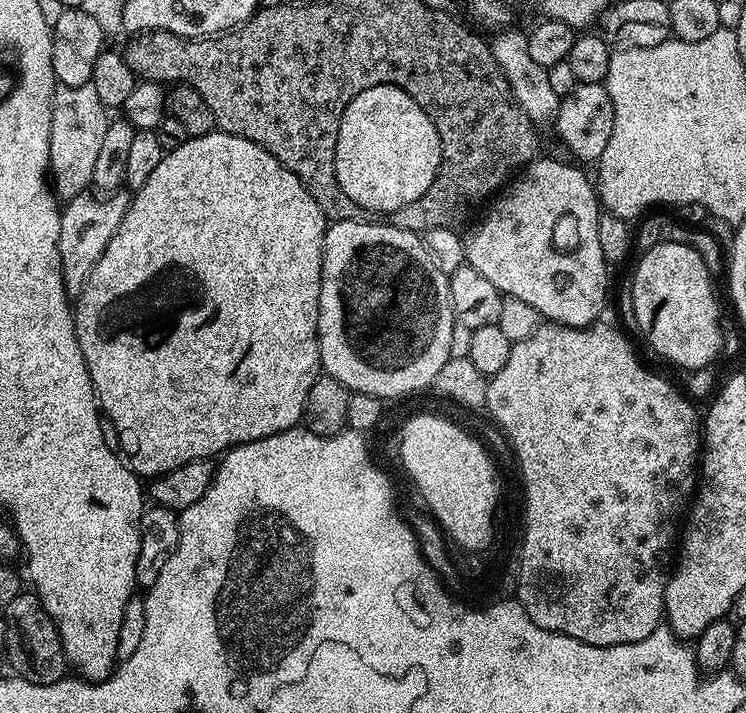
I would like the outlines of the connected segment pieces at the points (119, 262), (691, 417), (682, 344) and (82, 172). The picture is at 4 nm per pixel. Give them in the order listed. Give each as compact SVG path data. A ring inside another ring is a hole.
M217 130L205 136L193 136L186 142L182 142L182 146L178 146L178 150L165 152L162 162L158 162L158 167L151 172L150 178L146 178L146 186L135 189L134 195L129 199L128 209L118 226L118 230L114 230L114 238L110 238L110 246L106 246L102 258L98 258L98 266L94 266L86 286L80 291L79 297L75 301L74 315L76 317L78 346L82 350L82 358L86 358L86 366L92 379L92 389L96 391L97 405L106 417L110 428L110 423L112 423L112 428L116 431L117 438L120 439L121 449L119 448L119 451L128 467L137 476L141 478L164 476L170 470L178 470L178 466L186 466L186 462L191 460L219 457L230 448L236 448L246 442L258 442L262 438L270 438L270 434L285 432L297 427L303 421L304 407L306 406L306 398L310 394L310 386L314 386L316 377L321 375L322 372L320 366L320 337L316 335L316 331L318 330L318 302L320 301L320 275L322 274L322 258L324 257L325 227L326 217L322 214L318 202L314 202L314 198L308 193L308 188L293 172L286 170L286 166L282 166L282 162L278 162L278 158L271 156L262 146L229 132Z
M597 322L587 328L541 323L534 334L530 334L530 338L513 343L506 366L502 366L502 370L498 370L498 374L488 380L494 418L501 420L503 428L508 428L510 442L516 443L518 462L524 468L526 478L524 588L520 588L524 597L520 599L520 605L524 607L526 614L530 614L530 618L534 618L534 622L538 622L538 626L551 632L566 634L570 638L578 638L578 642L586 642L590 646L642 642L642 638L661 627L665 619L664 599L670 569L674 564L678 529L698 488L698 465L702 455L702 420L698 412L696 416L692 409L693 401L679 388L680 393L670 381L643 368L631 342L627 340L629 337L619 327L616 328L607 328L604 322Z
M662 242L643 249L636 273L630 279L633 292L634 313L639 331L648 344L664 360L685 370L707 368L720 352L720 308L716 305L716 292L712 289L714 277L706 270L706 262L689 244Z
M92 83L80 86L59 85L52 96L50 118L50 183L59 199L67 202L89 191L94 174L94 162L98 159L102 137L110 123L109 109L94 91Z

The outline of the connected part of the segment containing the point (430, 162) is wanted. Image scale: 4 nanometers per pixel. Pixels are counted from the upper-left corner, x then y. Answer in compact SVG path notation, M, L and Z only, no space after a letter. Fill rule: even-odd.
M379 84L347 104L335 143L335 177L342 192L370 214L391 214L417 201L436 180L441 138L424 110L400 87Z

